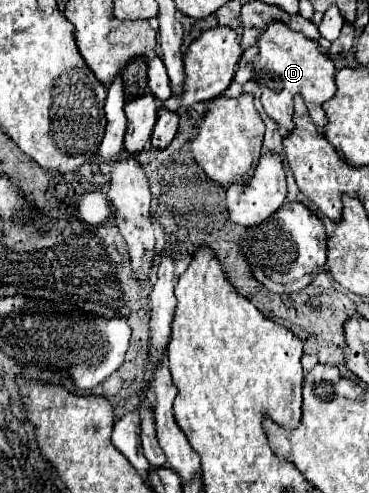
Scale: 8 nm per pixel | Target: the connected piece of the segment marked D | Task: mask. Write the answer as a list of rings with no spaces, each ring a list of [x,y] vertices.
[[[285,23],[269,25],[269,29],[265,29],[265,33],[259,37],[257,45],[259,55],[255,63],[255,81],[263,93],[261,105],[265,113],[283,129],[293,131],[293,97],[301,95],[309,109],[311,121],[317,129],[323,129],[327,125],[323,103],[329,101],[337,91],[333,61],[319,51],[315,41],[289,29]]]

